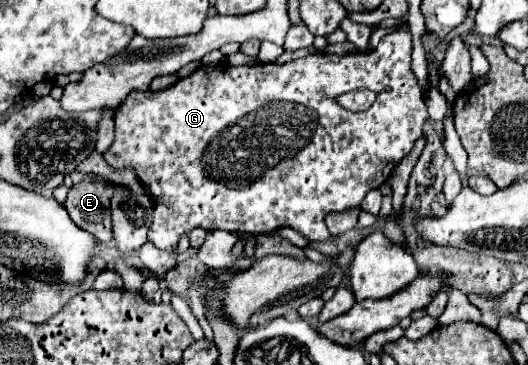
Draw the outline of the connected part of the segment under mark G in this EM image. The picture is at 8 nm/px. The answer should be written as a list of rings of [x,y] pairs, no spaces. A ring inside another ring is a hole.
[[[400,28],[398,32],[386,34],[378,48],[370,52],[350,52],[344,56],[328,56],[328,54],[308,54],[304,58],[286,62],[282,66],[278,64],[254,64],[254,66],[230,66],[230,64],[218,64],[218,66],[200,66],[194,70],[190,76],[174,82],[170,88],[164,90],[146,90],[146,92],[132,92],[124,100],[124,104],[116,110],[114,114],[114,142],[112,146],[104,152],[104,160],[112,168],[134,168],[138,180],[144,184],[148,190],[152,202],[154,202],[154,220],[148,232],[148,240],[160,248],[160,250],[170,250],[176,248],[178,240],[182,236],[188,236],[194,228],[202,228],[206,232],[214,230],[224,230],[232,234],[272,234],[278,228],[292,228],[306,236],[310,242],[320,242],[328,240],[330,232],[328,231],[324,216],[328,212],[342,212],[352,206],[360,206],[362,198],[366,196],[368,190],[380,188],[392,174],[396,162],[410,154],[414,148],[414,142],[422,138],[422,124],[428,118],[426,104],[422,98],[422,88],[418,86],[418,80],[410,68],[412,60],[412,36],[410,30]],[[356,88],[368,88],[376,92],[374,104],[364,110],[364,112],[348,112],[340,104],[334,102],[334,96],[356,90]]]

